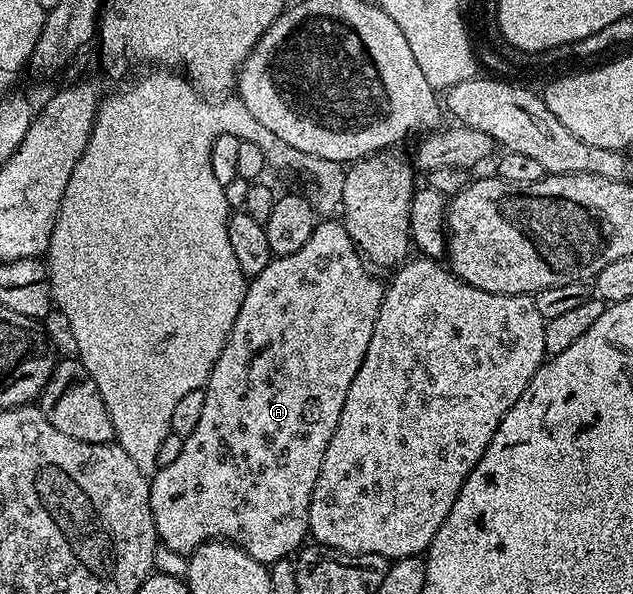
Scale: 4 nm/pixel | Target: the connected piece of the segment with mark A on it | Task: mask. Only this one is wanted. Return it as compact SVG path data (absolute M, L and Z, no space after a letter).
M335 218L327 219L324 223L323 220L316 222L313 237L309 237L309 241L305 241L305 245L297 249L297 253L272 258L271 263L265 265L265 269L261 269L261 273L248 282L241 313L233 323L233 329L229 333L225 349L217 359L217 365L213 365L207 378L205 406L200 420L197 421L197 429L193 429L193 433L185 436L183 448L177 459L160 466L149 479L151 484L149 505L155 522L155 533L162 546L187 557L202 543L222 539L229 543L236 543L241 550L249 553L249 557L268 565L276 563L279 559L294 556L304 546L309 535L311 494L321 473L321 461L325 461L325 449L329 449L329 441L337 429L337 421L345 405L345 393L349 393L349 385L353 385L353 377L357 377L357 369L361 369L361 361L365 361L365 349L369 349L369 337L373 337L373 325L377 325L377 317L381 309L385 287L370 273L372 274L368 264L356 251L355 243L344 229L342 222Z

